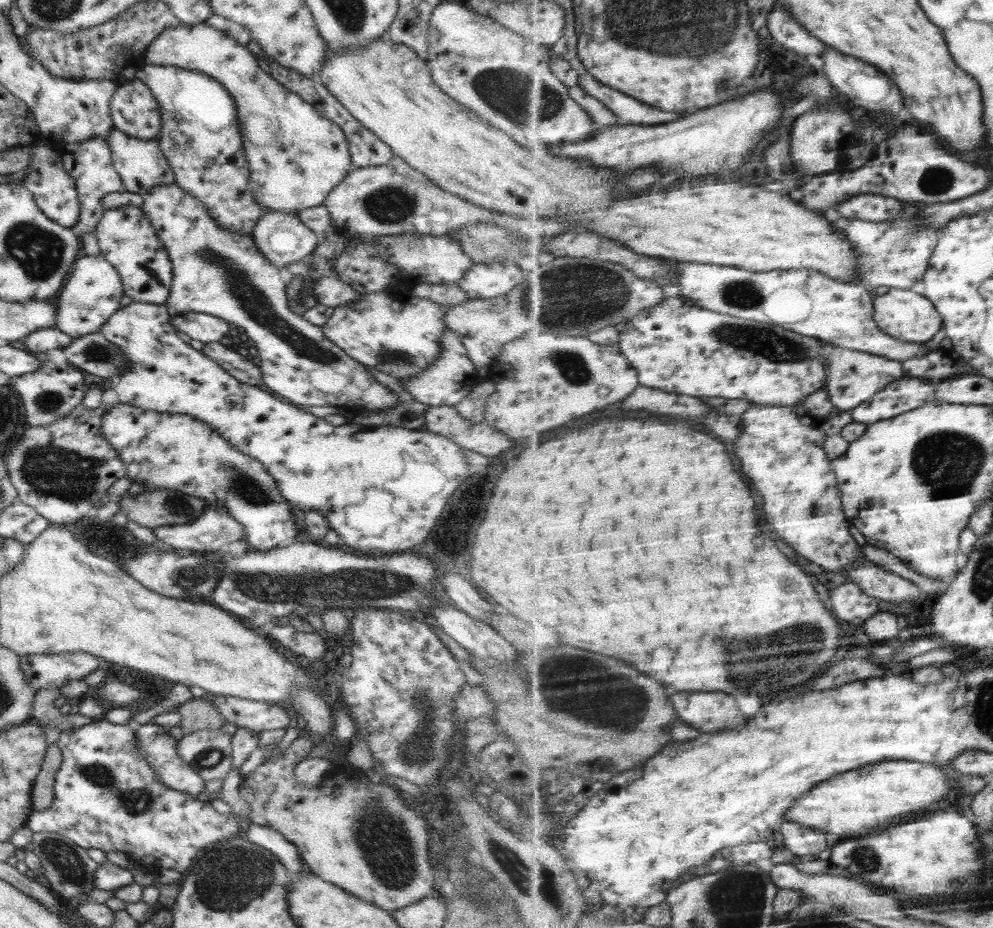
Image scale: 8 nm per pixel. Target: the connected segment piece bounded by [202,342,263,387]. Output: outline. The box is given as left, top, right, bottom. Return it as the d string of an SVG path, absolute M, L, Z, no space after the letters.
M220 342L204 344L202 353L208 354L208 358L216 361L222 369L228 371L228 374L231 374L241 383L262 387L262 369L258 364L250 361L249 357L244 357L236 350L222 346Z

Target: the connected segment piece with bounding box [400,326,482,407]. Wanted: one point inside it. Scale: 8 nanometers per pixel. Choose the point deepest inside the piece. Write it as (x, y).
(452, 375)

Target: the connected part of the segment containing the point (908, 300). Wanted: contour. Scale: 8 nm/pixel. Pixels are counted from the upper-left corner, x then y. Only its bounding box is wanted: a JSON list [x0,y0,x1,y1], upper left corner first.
[875,288,944,344]

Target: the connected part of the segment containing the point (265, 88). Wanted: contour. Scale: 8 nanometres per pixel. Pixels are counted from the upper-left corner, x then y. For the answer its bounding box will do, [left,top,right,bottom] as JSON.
[145,22,354,212]

